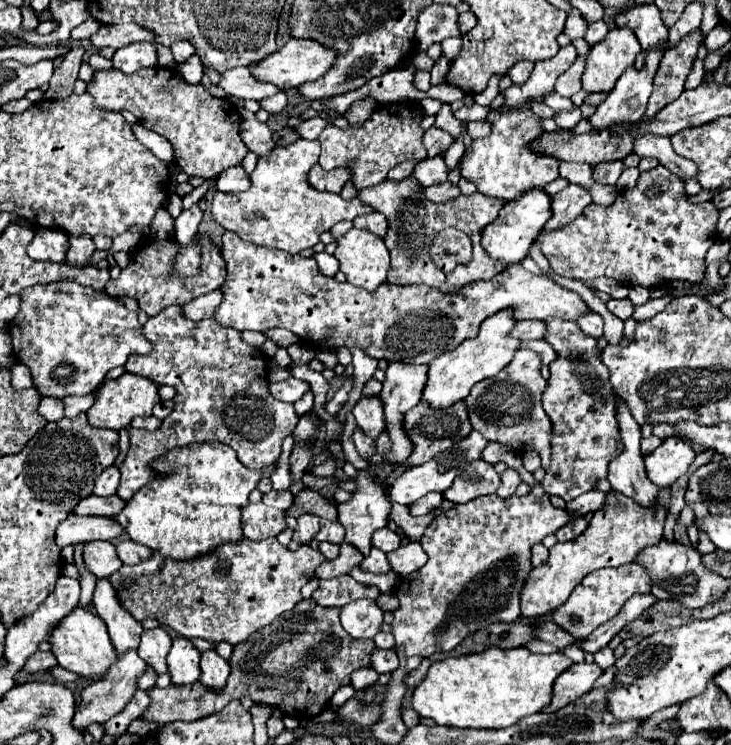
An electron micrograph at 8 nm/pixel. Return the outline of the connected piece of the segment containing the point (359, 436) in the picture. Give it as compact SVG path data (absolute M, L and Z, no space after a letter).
M359 427L353 431L353 441L355 441L355 447L363 459L367 459L367 455L373 453L373 439L369 435L365 435Z

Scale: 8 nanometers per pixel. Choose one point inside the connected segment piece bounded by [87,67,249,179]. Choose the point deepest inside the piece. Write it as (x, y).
(204, 130)

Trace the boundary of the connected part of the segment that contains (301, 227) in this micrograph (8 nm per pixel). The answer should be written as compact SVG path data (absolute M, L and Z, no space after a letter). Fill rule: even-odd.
M299 139L289 147L275 147L269 157L259 157L255 171L251 173L251 189L243 193L217 193L213 197L213 217L227 231L237 233L243 241L249 241L267 249L281 249L289 255L313 247L323 231L329 231L337 221L353 221L359 215L373 209L359 199L345 201L335 193L313 191L305 179L307 171L317 163L321 153L319 141Z

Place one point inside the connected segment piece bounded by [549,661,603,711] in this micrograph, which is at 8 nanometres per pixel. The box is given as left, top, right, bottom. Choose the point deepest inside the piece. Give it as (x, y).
(579, 678)

